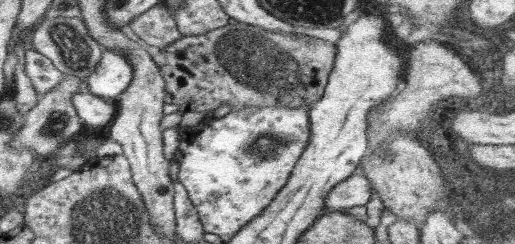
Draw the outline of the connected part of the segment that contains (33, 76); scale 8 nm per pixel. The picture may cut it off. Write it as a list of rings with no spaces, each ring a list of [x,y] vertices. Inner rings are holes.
[[[28,46],[24,54],[27,61],[25,73],[31,79],[32,86],[38,95],[47,94],[59,82],[63,82],[64,75],[52,64],[52,60]]]

